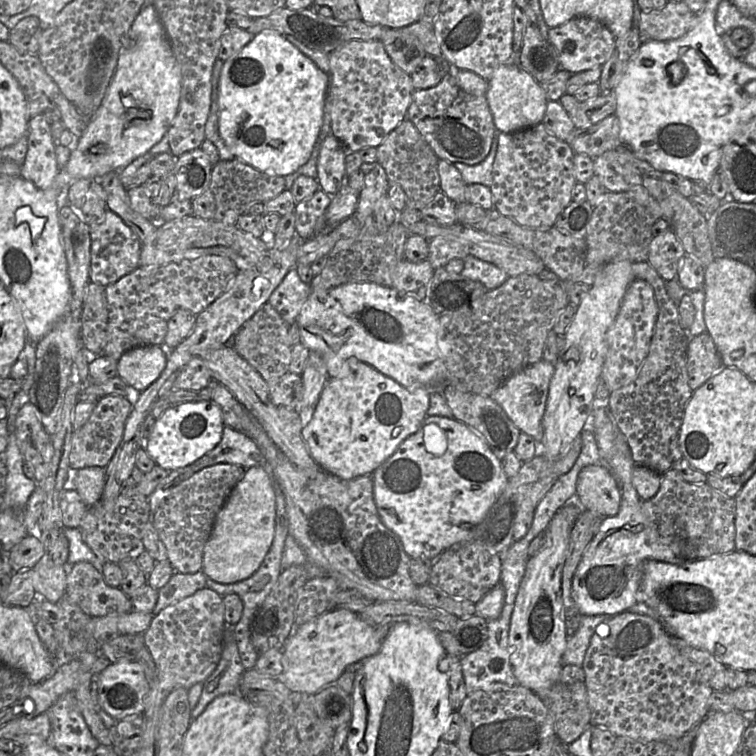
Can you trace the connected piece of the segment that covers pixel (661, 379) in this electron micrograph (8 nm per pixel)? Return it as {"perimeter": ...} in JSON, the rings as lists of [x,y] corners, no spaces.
{"perimeter":[[[648,261],[633,262],[632,270],[635,278],[645,280],[652,286],[658,307],[657,320],[649,353],[636,378],[630,384],[611,392],[608,398],[608,408],[627,440],[635,465],[644,466],[663,474],[672,468],[671,438],[674,434],[679,433],[686,405],[693,393],[688,385],[687,373],[687,347],[690,336],[682,327],[677,306],[667,293],[666,281],[661,278]]]}

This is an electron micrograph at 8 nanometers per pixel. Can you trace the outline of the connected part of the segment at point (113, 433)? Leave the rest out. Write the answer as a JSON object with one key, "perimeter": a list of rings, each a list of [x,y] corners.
{"perimeter":[[[105,395],[99,398],[87,421],[73,431],[69,466],[71,469],[81,469],[91,466],[105,468],[113,457],[124,433],[127,418],[132,404],[125,396]]]}

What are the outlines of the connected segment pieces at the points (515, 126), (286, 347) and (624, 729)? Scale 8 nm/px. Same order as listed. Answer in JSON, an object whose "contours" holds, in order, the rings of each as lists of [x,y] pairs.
{"contours":[[[[518,63],[499,66],[488,81],[485,93],[497,132],[514,133],[542,123],[548,99],[541,85]]],[[[267,302],[235,334],[233,348],[256,369],[266,383],[275,382],[289,372],[293,347],[289,343],[289,329],[290,325]]],[[[628,611],[612,616],[608,622],[608,634],[601,636],[592,635],[589,647],[585,653],[582,669],[585,674],[585,685],[590,709],[590,725],[609,730],[616,737],[628,737],[639,742],[666,741],[682,737],[694,726],[699,726],[700,722],[709,712],[709,698],[714,691],[704,680],[697,667],[687,657],[685,657],[674,644],[672,644],[669,634],[664,625],[647,615],[634,614]]]]}

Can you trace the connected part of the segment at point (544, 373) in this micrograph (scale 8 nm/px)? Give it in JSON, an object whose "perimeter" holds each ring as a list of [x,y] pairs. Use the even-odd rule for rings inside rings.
{"perimeter":[[[541,359],[510,376],[489,396],[501,406],[521,433],[530,435],[539,445],[543,438],[542,418],[546,409],[549,385],[554,370],[555,366],[552,363]]]}

